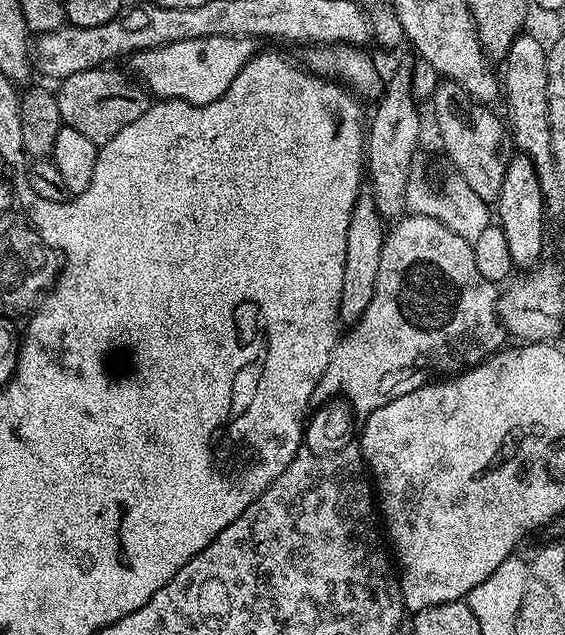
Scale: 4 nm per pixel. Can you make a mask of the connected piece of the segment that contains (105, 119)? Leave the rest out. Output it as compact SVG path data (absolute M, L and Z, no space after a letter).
M95 69L72 73L72 77L57 84L56 94L63 124L84 133L88 141L99 145L112 141L124 125L132 125L150 106L152 99L145 87L129 74L121 75L114 69Z

